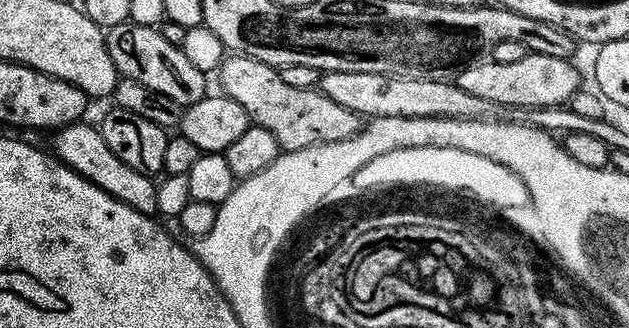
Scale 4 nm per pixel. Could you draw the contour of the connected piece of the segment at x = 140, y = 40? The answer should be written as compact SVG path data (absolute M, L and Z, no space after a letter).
M132 22L108 29L105 45L111 54L111 62L115 62L121 76L135 78L135 82L143 82L143 86L151 86L151 90L167 94L167 98L175 98L175 102L182 106L199 102L207 95L207 74L187 58L181 46L173 45L161 31L160 27Z

